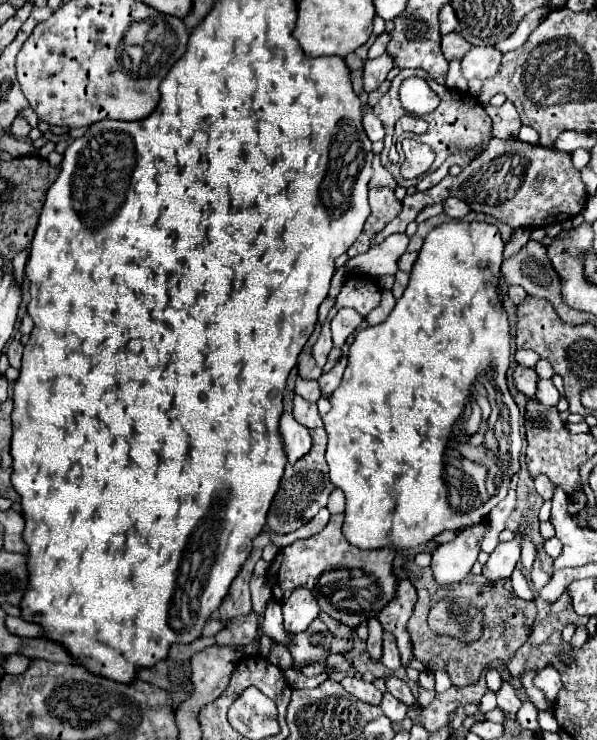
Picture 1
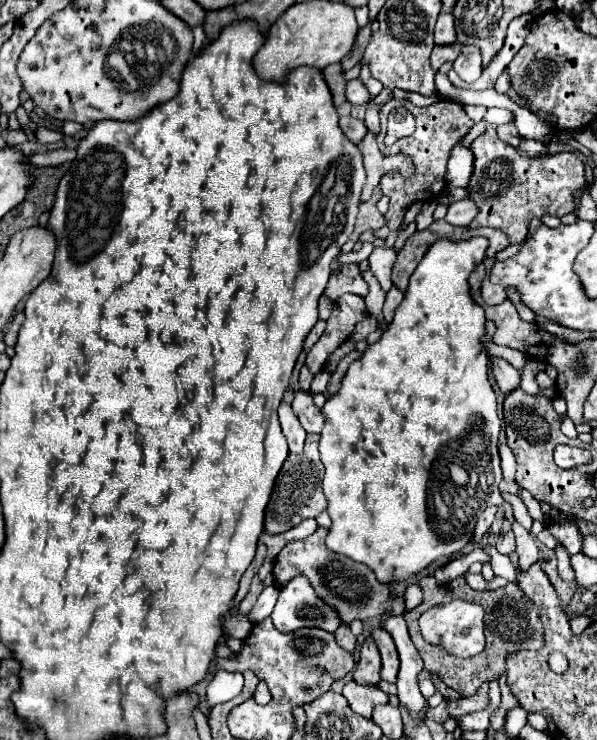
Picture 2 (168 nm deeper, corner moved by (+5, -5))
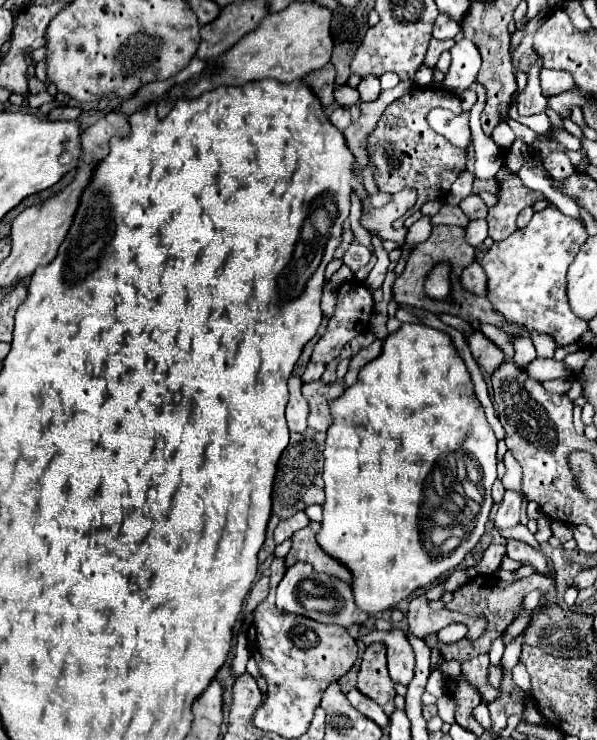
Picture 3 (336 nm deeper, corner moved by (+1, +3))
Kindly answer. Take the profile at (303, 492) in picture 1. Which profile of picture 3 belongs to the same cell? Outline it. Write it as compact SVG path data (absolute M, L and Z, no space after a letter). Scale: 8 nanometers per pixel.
M307 428L303 434L291 434L291 442L279 460L279 468L277 468L277 476L275 476L275 484L273 484L273 514L277 514L279 520L287 520L295 512L305 510L307 506L325 502L325 494L323 494L323 448L325 448L325 434L321 434L321 432Z

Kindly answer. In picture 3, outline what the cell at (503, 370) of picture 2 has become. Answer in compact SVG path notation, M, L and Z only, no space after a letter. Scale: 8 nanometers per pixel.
M475 332L469 340L467 340L473 358L479 362L479 366L487 372L493 374L499 370L499 364L505 362L505 354L489 340L483 336L483 332Z

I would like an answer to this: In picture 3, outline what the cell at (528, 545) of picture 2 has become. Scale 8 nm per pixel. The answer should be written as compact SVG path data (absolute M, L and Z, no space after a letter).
M507 452L507 454L505 454L505 460L503 460L503 462L505 462L505 468L507 468L505 478L503 478L503 486L505 486L505 488L511 488L511 490L517 490L517 494L521 494L521 500L523 500L521 522L525 524L529 518L527 518L527 514L525 514L525 504L527 504L527 500L525 500L523 490L521 490L521 468L519 468L517 460L511 456L511 452Z

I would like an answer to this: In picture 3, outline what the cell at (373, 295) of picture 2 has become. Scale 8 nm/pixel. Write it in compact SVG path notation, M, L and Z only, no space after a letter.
M351 244L351 246L347 248L343 260L345 260L345 264L347 264L353 272L357 272L359 268L367 266L367 262L371 260L371 252L369 252L369 248L365 248L365 246L361 246L361 244Z

